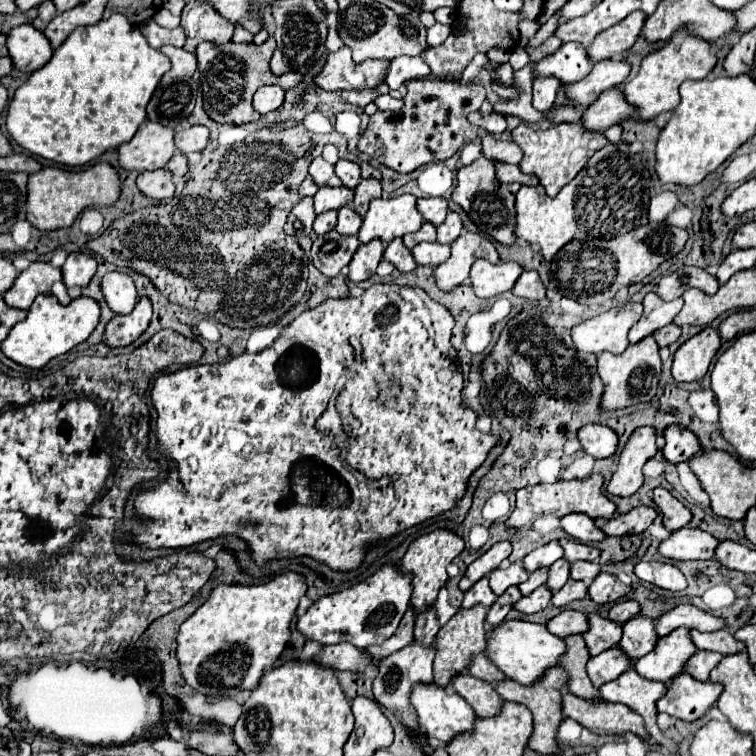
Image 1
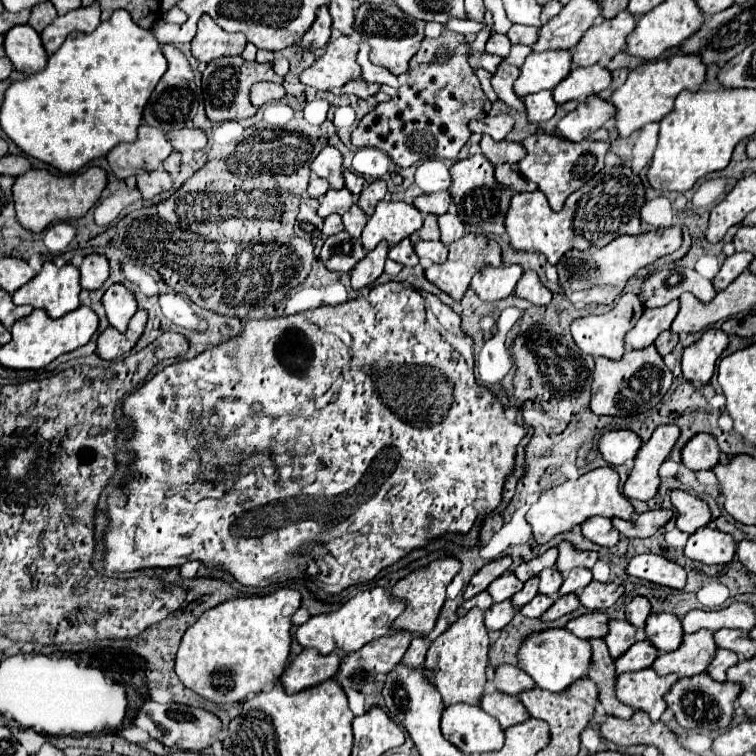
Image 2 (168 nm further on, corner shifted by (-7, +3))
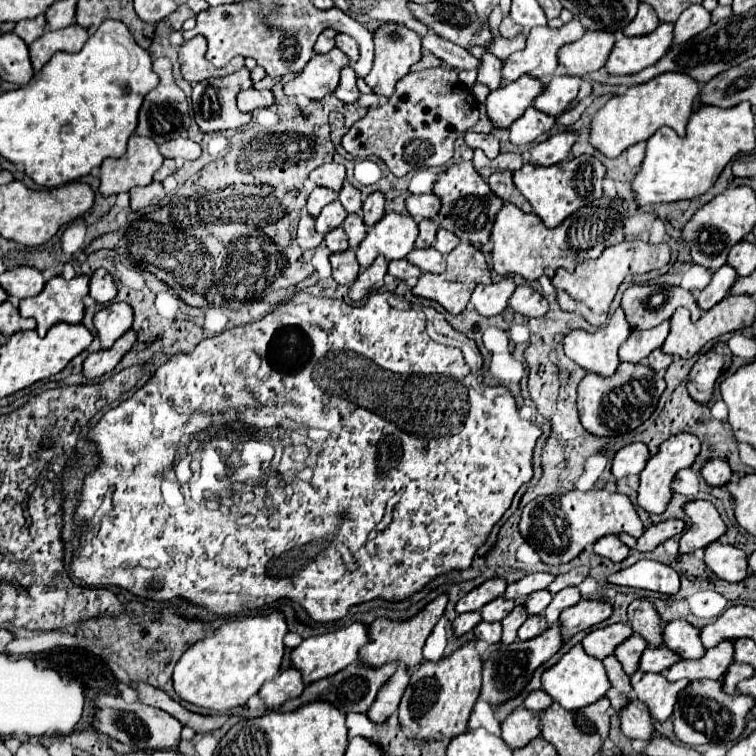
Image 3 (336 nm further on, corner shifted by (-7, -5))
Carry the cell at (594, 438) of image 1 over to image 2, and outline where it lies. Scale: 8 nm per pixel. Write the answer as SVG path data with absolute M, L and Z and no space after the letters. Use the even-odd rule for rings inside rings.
M629 429L607 431L599 437L597 443L601 457L611 465L621 465L627 459L633 459L639 447L641 447L641 439Z

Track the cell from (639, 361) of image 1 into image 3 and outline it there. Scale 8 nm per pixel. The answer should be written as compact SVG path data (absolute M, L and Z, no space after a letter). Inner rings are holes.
M621 363L611 377L597 377L587 373L577 387L577 409L585 429L597 437L615 437L637 429L645 423L657 407L657 401L665 389L665 379L659 377L647 365Z

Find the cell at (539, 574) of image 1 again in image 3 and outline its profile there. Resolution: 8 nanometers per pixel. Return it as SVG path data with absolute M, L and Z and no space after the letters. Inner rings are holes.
M515 605L515 609L501 621L501 625L503 625L501 643L503 645L509 645L517 639L517 629L523 625L525 619L527 619L527 611L523 609L523 605Z

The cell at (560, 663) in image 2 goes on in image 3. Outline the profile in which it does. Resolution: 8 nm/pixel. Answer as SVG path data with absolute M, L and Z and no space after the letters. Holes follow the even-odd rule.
M575 645L567 655L563 655L563 659L555 667L545 671L541 677L541 683L543 683L541 689L545 693L549 693L553 697L553 701L557 701L561 707L565 707L569 711L575 711L575 709L581 709L581 707L587 707L591 703L599 701L601 697L605 697L607 689L611 687L603 663L595 661L595 657L587 655L583 645Z

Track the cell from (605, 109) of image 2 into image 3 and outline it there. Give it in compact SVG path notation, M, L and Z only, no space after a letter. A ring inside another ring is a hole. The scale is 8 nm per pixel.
M563 131L563 133L555 133L549 139L545 139L543 143L537 143L529 149L529 163L531 165L539 165L539 167L549 167L555 165L563 159L569 159L571 155L571 147L575 143L577 135Z

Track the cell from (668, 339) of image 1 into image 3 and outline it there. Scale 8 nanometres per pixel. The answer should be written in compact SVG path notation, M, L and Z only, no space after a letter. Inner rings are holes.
M655 349L655 353L651 353L651 355L645 359L645 363L647 363L653 371L663 371L663 369L669 367L669 359L673 359L673 357L665 355L661 349Z

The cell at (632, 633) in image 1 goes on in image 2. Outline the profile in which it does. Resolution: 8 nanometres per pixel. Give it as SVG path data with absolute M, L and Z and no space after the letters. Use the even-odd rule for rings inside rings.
M651 613L647 623L645 623L645 639L659 651L673 651L675 647L679 647L683 637L683 629L681 629L681 621L675 615L669 613Z

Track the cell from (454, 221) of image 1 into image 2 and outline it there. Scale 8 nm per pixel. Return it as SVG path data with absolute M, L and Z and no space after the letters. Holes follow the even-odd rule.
M449 211L449 213L439 217L439 229L441 229L441 241L445 245L449 245L449 243L453 243L465 235L463 223L459 221L455 211Z

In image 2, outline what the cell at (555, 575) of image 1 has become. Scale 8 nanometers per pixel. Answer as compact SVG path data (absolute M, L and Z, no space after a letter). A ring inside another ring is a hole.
M549 567L549 569L543 569L539 573L541 577L541 583L539 583L539 593L545 593L545 595L555 595L559 591L559 587L563 585L563 573L557 569L557 567Z

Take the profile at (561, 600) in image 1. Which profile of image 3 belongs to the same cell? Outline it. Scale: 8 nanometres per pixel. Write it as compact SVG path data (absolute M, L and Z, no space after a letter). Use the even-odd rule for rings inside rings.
M557 625L549 627L545 633L541 633L539 637L535 637L531 641L515 641L511 645L501 645L483 661L483 687L481 687L479 699L489 703L491 707L495 707L495 705L501 705L501 703L517 697L525 689L525 685L531 681L533 673L543 663L547 663L561 649L561 645L563 645L563 641L561 641L561 633L559 633Z

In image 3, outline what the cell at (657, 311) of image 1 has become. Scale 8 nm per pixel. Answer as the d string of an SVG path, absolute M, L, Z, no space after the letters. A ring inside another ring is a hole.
M669 321L657 325L655 329L647 331L633 331L627 341L619 347L619 359L629 363L641 363L647 359L647 355L655 349L659 349L669 333Z

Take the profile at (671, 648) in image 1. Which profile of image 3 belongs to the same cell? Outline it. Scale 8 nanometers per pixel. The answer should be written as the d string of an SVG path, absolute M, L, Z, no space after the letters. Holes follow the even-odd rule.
M723 641L721 645L709 649L705 653L703 659L699 661L687 661L681 659L679 663L675 663L675 667L665 671L665 677L669 681L679 681L683 677L687 677L689 681L697 681L697 679L721 679L729 665L733 663L733 643L731 641Z

